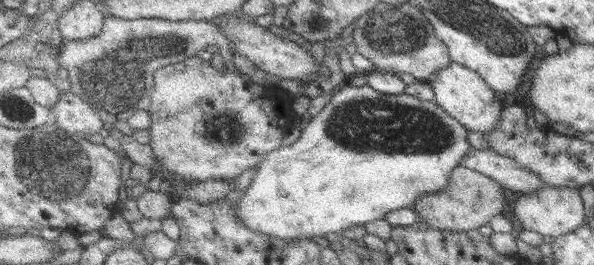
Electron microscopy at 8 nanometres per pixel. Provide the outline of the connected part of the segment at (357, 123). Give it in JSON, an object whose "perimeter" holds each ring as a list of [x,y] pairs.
{"perimeter":[[[347,83],[342,84],[340,91],[334,93],[333,98],[324,106],[315,117],[313,117],[306,127],[302,130],[300,138],[289,146],[283,146],[268,155],[267,159],[260,162],[256,168],[256,174],[250,185],[238,199],[237,215],[240,220],[254,232],[261,232],[267,236],[275,236],[282,240],[294,240],[296,238],[316,238],[324,237],[328,234],[341,233],[354,226],[365,225],[373,220],[384,219],[392,211],[403,208],[413,208],[416,200],[420,196],[439,191],[447,187],[451,176],[456,167],[463,164],[464,158],[472,152],[470,142],[466,140],[468,128],[466,128],[456,117],[450,116],[442,106],[435,100],[420,100],[420,97],[410,96],[404,92],[399,95],[393,95],[376,91],[368,84],[363,86],[350,86]]]}

